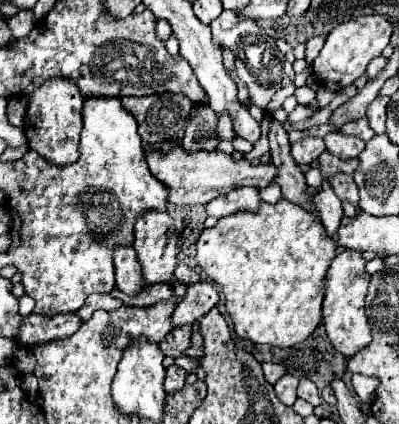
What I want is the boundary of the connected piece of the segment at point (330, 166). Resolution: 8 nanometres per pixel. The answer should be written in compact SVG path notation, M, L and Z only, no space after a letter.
M327 151L319 157L319 171L325 181L329 181L337 173L353 175L357 171L357 165L359 165L359 159L337 159Z

